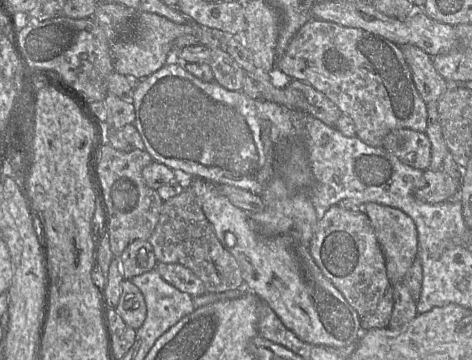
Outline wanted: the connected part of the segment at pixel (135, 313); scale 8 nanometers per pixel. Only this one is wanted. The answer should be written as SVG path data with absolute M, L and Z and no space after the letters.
M130 280L121 283L121 295L115 308L124 322L137 330L144 323L147 316L147 306L142 292Z

